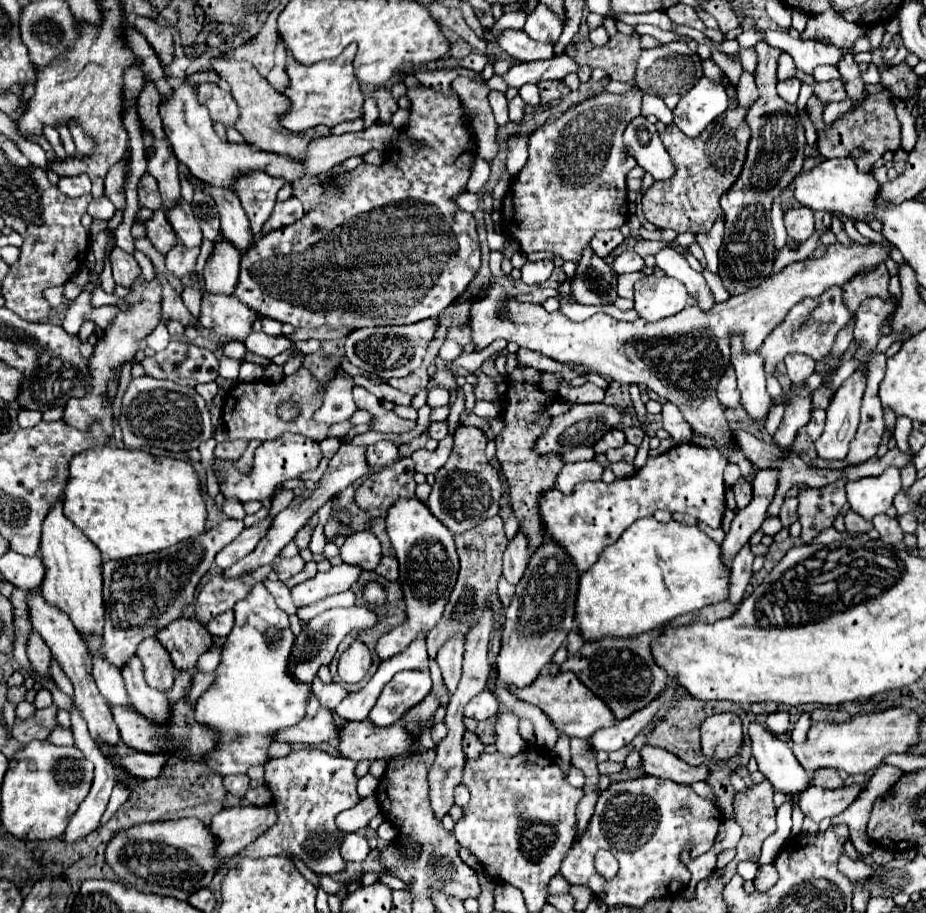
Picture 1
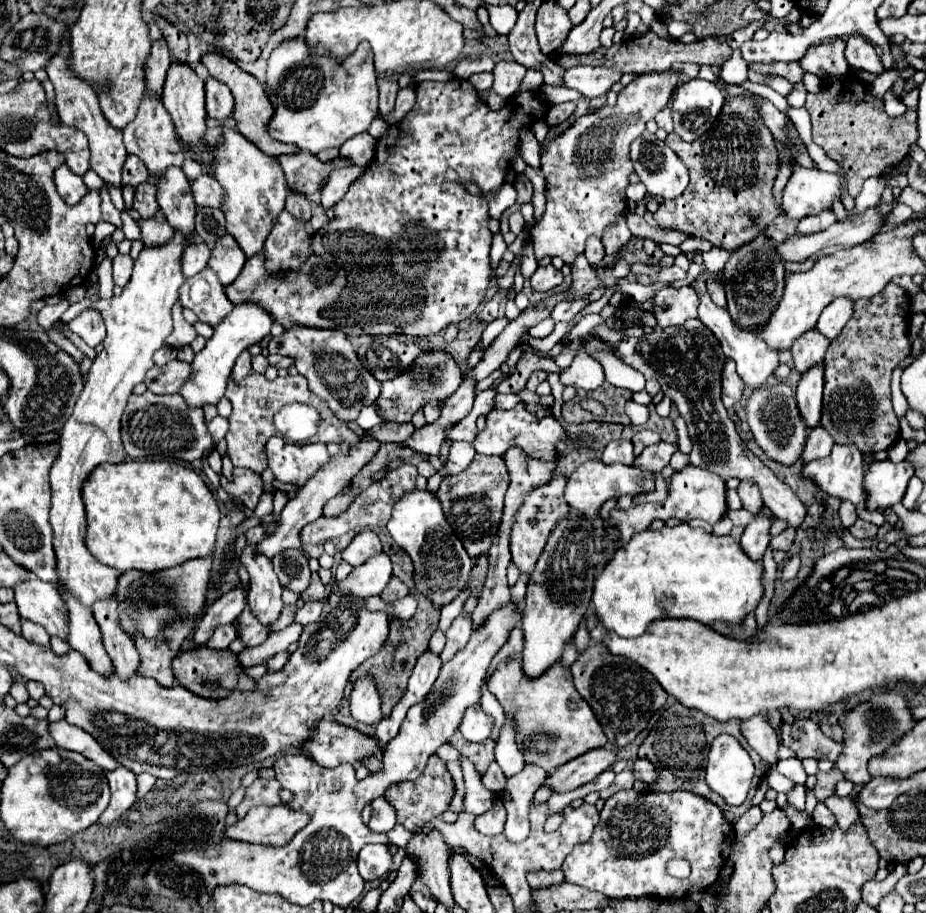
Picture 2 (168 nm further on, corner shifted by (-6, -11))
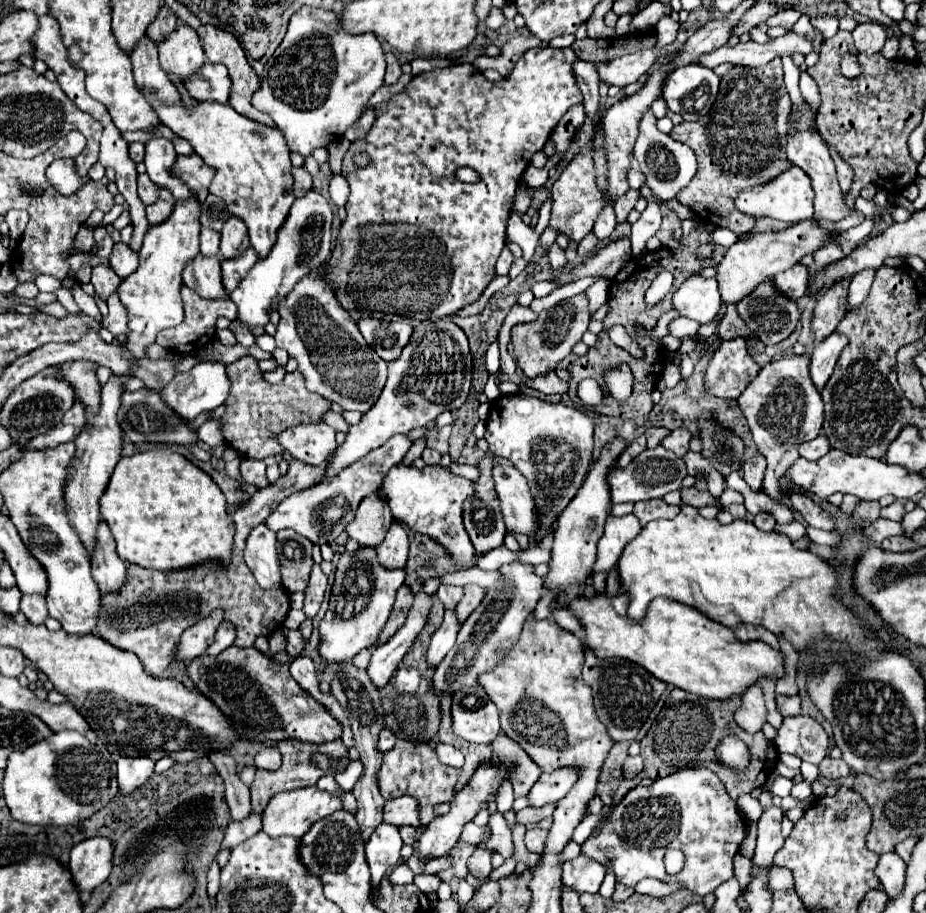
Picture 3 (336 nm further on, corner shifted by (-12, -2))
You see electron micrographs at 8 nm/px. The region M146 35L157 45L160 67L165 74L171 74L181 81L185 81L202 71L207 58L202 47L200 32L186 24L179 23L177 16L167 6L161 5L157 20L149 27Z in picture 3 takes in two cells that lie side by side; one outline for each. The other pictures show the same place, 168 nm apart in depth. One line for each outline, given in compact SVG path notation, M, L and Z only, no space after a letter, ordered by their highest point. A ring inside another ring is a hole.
M162 4L160 11L158 11L157 20L149 27L146 35L155 45L160 45L160 42L165 40L171 32L174 32L178 25L179 20L174 12Z
M182 23L157 45L157 50L162 71L181 81L201 72L207 61L200 32Z

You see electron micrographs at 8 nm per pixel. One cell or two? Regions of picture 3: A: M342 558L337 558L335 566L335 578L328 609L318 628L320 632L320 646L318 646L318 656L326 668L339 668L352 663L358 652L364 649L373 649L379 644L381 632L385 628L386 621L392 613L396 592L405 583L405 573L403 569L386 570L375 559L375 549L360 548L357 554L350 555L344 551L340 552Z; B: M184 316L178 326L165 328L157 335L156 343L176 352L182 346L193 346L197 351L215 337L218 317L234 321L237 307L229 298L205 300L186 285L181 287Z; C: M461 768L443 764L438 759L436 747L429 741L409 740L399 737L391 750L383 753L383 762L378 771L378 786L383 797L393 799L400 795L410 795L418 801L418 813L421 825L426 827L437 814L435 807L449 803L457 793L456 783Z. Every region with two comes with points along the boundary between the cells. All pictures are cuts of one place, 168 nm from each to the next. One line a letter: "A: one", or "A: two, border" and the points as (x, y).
A: one
B: one
C: one

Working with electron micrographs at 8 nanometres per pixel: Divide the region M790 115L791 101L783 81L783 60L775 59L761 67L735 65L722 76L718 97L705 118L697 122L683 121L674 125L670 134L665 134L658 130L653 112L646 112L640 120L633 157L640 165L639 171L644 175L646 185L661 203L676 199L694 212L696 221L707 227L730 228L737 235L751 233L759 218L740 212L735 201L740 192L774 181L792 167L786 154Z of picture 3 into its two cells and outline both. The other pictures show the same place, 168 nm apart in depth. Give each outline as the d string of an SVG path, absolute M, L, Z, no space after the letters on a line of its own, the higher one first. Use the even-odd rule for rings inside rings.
M775 59L761 67L735 65L725 76L722 76L719 94L711 108L711 113L697 122L683 121L674 125L670 132L674 140L690 146L697 158L694 178L676 195L675 199L694 212L696 221L706 224L707 227L730 228L737 235L751 233L750 230L754 228L759 218L740 212L735 201L740 192L774 181L779 174L792 167L792 162L788 160L786 154L787 123L790 115L791 101L783 81L783 60Z
M652 111L642 116L639 134L633 148L633 157L640 165L639 171L646 179L646 185L661 203L673 200L682 189L688 186L697 171L697 158L694 151L683 142L674 140L670 134L660 132L657 128L657 118Z

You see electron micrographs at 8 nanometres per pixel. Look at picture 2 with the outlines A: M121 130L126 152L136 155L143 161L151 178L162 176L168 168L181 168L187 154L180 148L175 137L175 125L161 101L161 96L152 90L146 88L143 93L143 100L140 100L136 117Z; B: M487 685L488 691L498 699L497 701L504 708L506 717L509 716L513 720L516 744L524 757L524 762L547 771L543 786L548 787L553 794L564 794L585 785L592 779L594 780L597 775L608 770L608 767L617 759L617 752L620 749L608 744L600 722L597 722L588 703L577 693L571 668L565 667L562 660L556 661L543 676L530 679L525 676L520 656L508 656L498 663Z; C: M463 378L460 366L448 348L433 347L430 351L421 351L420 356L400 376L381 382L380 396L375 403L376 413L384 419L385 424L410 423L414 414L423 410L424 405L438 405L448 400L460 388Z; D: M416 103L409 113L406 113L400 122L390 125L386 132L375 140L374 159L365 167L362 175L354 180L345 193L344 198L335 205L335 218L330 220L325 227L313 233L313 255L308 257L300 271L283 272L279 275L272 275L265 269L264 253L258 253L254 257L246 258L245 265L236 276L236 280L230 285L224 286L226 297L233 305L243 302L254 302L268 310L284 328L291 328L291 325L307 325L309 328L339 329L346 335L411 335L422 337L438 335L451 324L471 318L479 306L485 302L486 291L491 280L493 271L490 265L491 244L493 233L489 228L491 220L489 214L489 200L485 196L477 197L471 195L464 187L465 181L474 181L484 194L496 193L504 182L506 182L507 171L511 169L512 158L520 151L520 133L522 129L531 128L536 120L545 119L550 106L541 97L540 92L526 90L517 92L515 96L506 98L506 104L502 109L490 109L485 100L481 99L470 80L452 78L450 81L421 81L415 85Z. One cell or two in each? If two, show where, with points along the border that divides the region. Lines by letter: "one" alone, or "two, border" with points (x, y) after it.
A: one
B: two, border (609, 745), (592, 748), (579, 756), (571, 758), (548, 773)
C: one
D: one

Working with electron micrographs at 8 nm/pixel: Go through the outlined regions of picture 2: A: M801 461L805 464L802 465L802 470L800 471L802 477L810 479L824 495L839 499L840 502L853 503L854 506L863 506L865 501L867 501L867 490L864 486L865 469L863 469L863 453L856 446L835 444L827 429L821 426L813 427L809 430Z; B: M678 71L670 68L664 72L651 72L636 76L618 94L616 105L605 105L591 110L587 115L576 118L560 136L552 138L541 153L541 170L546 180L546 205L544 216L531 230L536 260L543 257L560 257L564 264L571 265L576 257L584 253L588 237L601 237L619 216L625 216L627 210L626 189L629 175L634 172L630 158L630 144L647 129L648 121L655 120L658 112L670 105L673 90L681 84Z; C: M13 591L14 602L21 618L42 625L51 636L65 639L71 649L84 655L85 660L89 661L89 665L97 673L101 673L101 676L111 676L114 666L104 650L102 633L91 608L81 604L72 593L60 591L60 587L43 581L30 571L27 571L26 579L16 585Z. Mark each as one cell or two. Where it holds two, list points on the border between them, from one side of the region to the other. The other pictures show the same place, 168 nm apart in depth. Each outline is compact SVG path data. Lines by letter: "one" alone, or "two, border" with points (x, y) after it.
A: two, border (834, 443), (826, 456), (815, 458), (805, 464)
B: one
C: two, border (61, 591), (60, 596), (67, 612), (68, 632), (66, 640)

